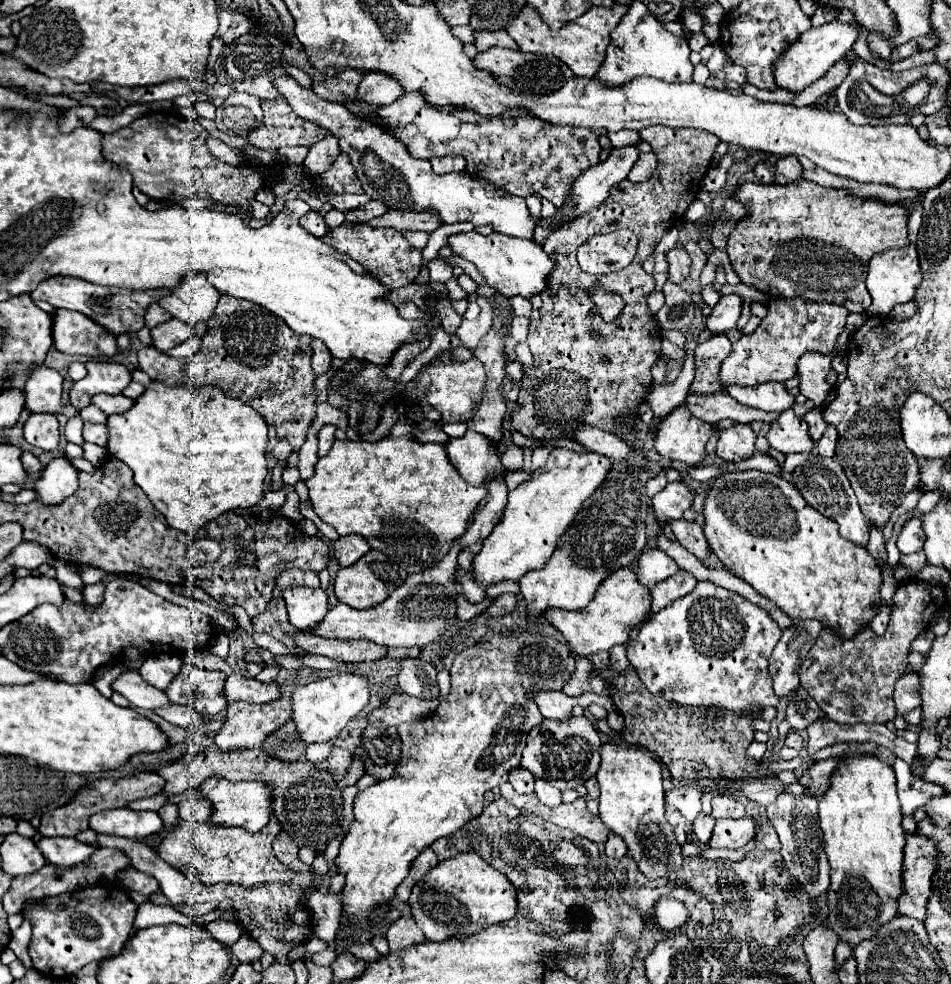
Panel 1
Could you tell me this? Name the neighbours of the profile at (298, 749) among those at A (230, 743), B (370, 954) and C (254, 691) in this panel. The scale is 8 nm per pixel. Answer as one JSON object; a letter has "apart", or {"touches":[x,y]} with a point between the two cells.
{"A":{"touches":[273,732]},"B":"apart","C":"apart"}

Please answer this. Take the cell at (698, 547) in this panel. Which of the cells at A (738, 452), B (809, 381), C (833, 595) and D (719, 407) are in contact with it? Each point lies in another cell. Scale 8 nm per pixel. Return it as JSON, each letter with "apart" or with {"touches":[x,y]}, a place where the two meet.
{"A":"apart","B":"apart","C":{"touches":[705,538]},"D":"apart"}

